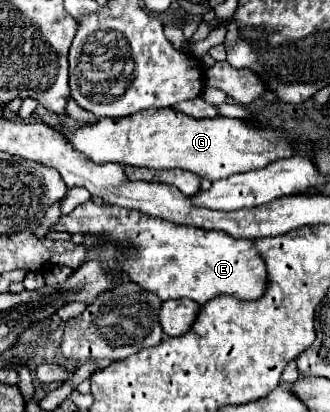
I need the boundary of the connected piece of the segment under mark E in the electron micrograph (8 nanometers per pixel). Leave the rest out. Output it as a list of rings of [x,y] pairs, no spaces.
[[[86,201],[70,215],[62,215],[54,225],[54,231],[92,233],[108,241],[122,241],[126,249],[134,243],[140,249],[138,257],[132,259],[124,255],[120,271],[128,275],[130,281],[156,293],[164,301],[186,297],[204,305],[218,295],[234,295],[242,301],[256,301],[266,291],[266,263],[256,251],[256,241],[234,239],[224,231],[176,225],[124,207],[100,207],[94,201]]]

